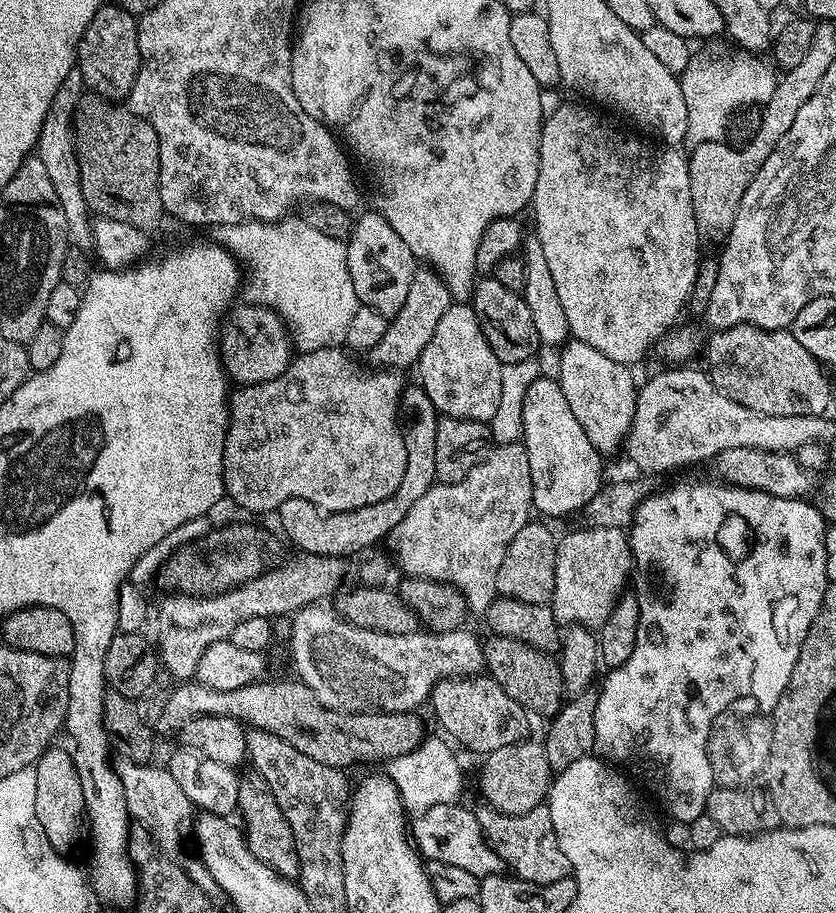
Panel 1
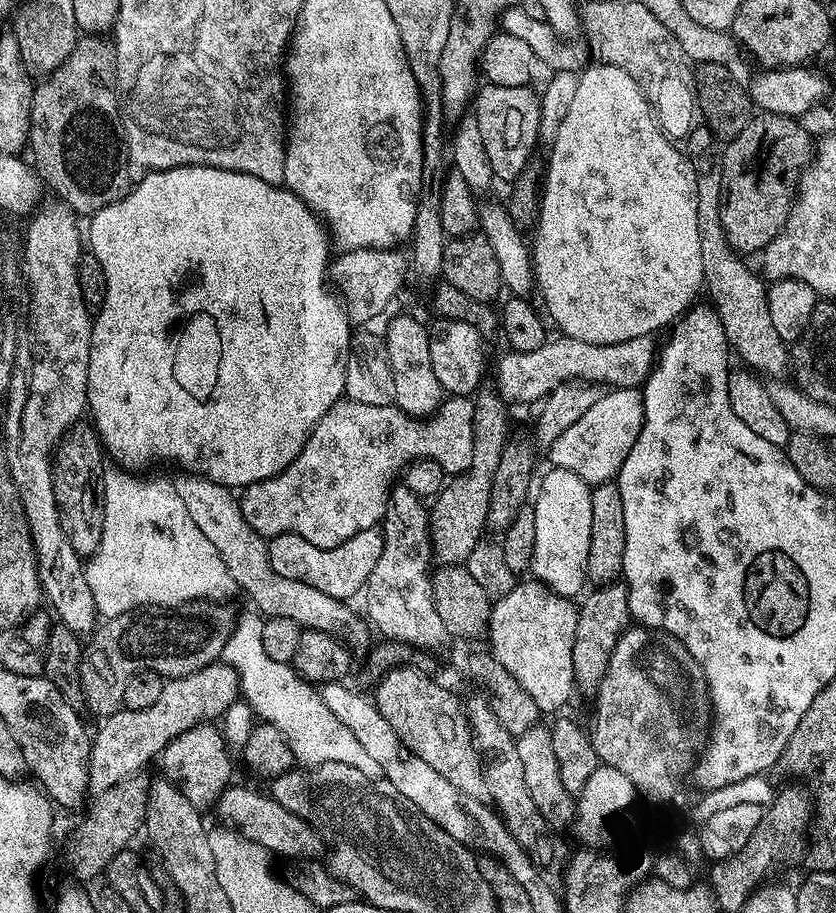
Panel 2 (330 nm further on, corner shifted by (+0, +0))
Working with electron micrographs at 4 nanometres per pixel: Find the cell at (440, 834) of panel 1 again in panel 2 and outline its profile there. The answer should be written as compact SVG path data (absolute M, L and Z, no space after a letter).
M229 786L225 788L219 800L215 801L215 808L227 827L239 832L258 846L262 846L269 854L275 854L277 857L278 855L296 856L292 858L316 858L321 855L320 833L301 816L295 816L293 812L283 808L279 802L272 799L271 795L264 793L263 796L252 788Z

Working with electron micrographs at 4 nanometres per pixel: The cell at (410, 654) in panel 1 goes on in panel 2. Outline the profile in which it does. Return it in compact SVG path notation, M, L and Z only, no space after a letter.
M180 474L180 477L175 477L174 483L178 498L182 498L182 502L186 502L186 510L190 510L190 518L194 518L198 530L202 530L202 534L214 542L218 554L222 554L222 562L226 562L226 570L234 574L237 589L244 591L245 588L248 591L252 599L251 607L255 611L265 617L290 618L304 630L321 628L323 632L343 638L353 653L367 653L370 647L369 625L361 617L360 621L348 609L349 605L345 601L330 598L330 594L322 594L322 590L314 590L314 586L306 586L306 582L282 578L282 574L272 569L268 561L268 540L259 536L246 522L246 518L242 518L240 501L233 489L224 488L218 482L195 474Z

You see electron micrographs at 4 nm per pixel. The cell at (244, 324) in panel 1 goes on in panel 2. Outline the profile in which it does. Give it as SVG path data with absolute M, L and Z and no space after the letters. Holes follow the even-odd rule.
M363 248L341 251L330 266L330 280L342 297L353 325L364 326L370 318L389 311L388 303L400 292L410 276L410 260L396 248ZM336 283L336 284L335 284Z

